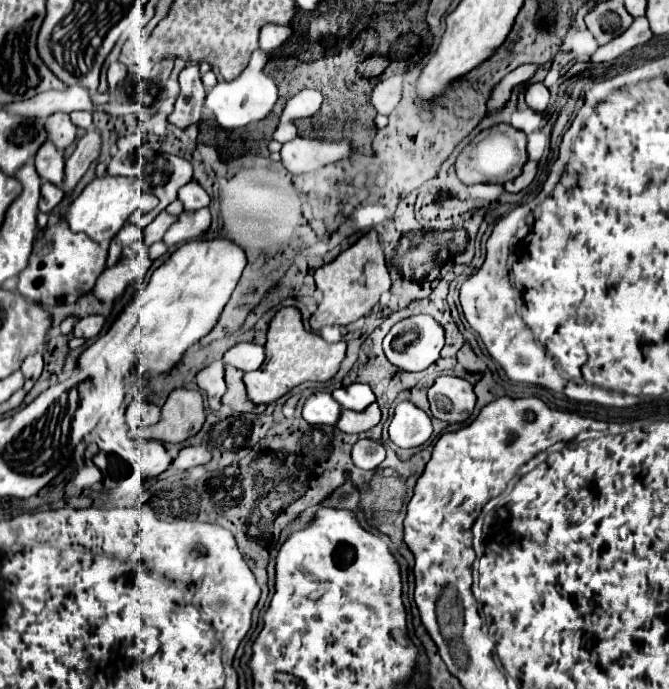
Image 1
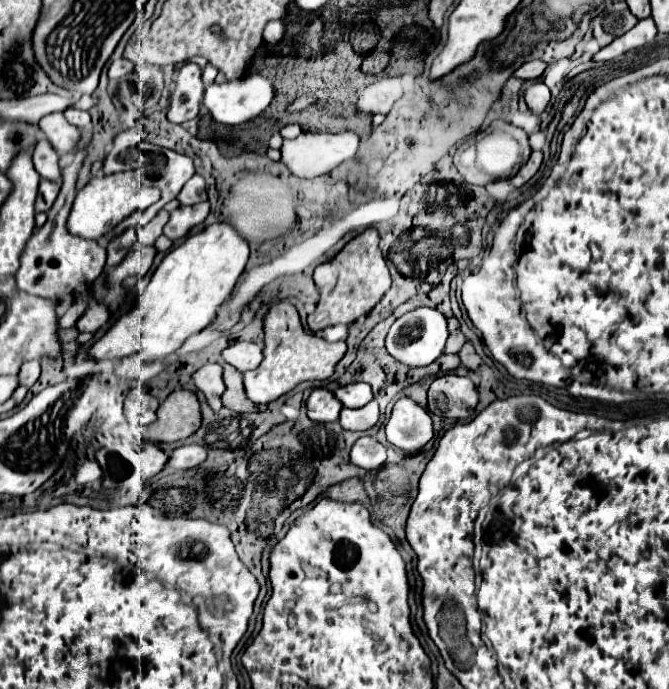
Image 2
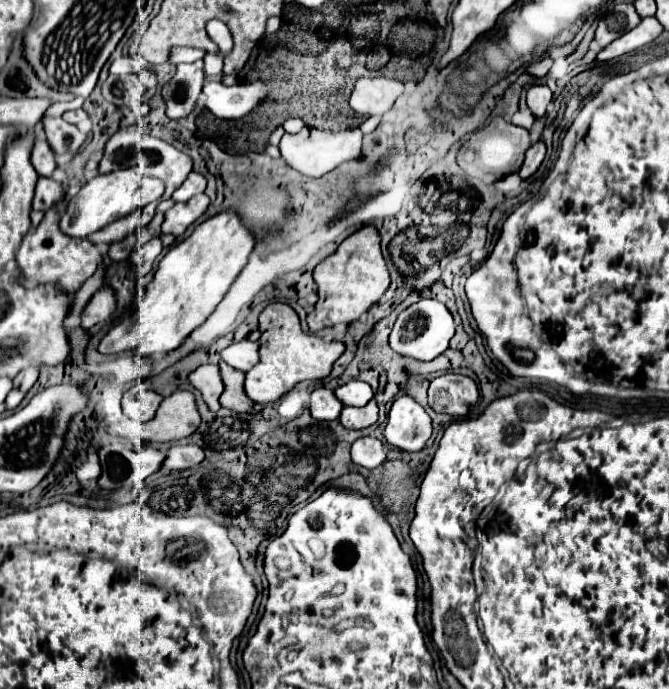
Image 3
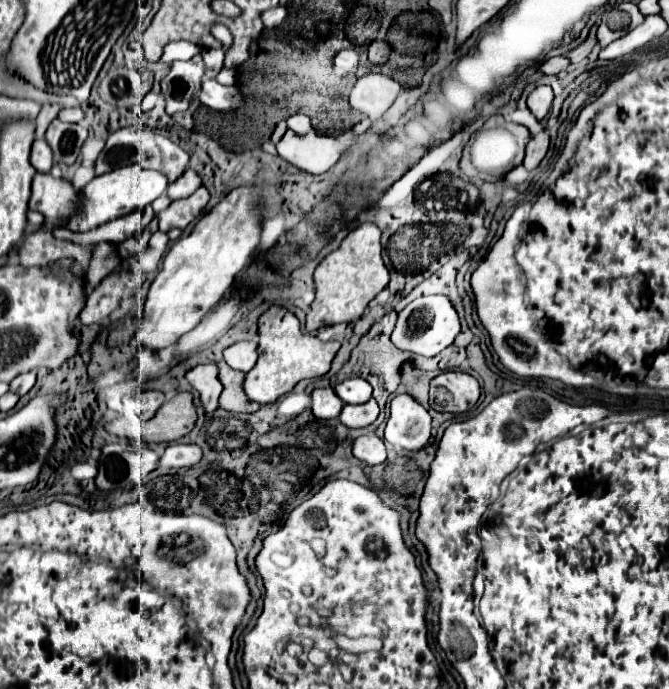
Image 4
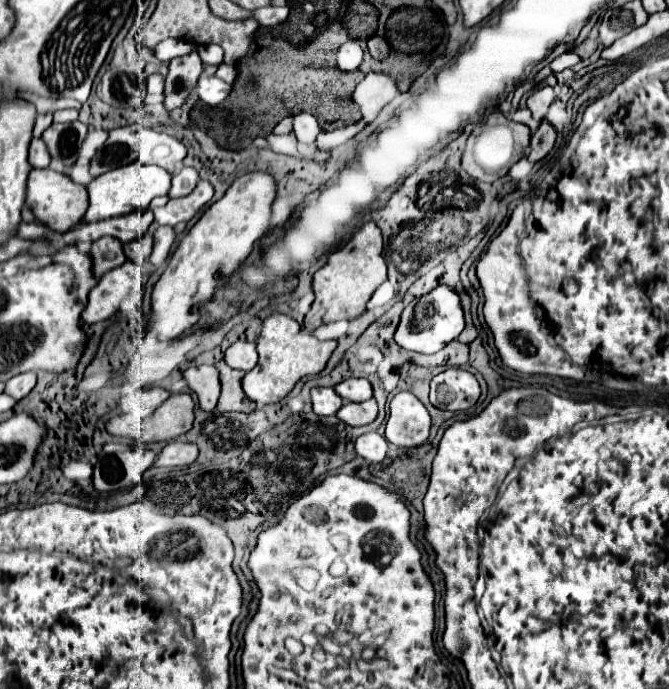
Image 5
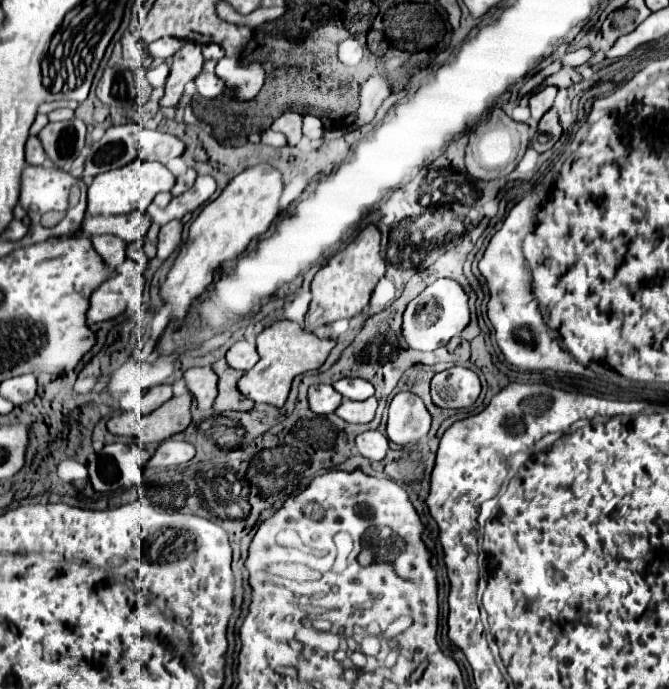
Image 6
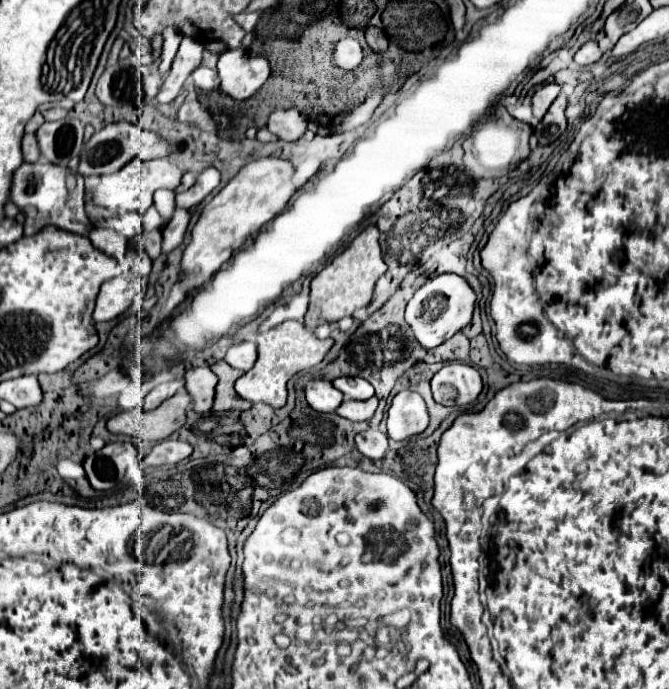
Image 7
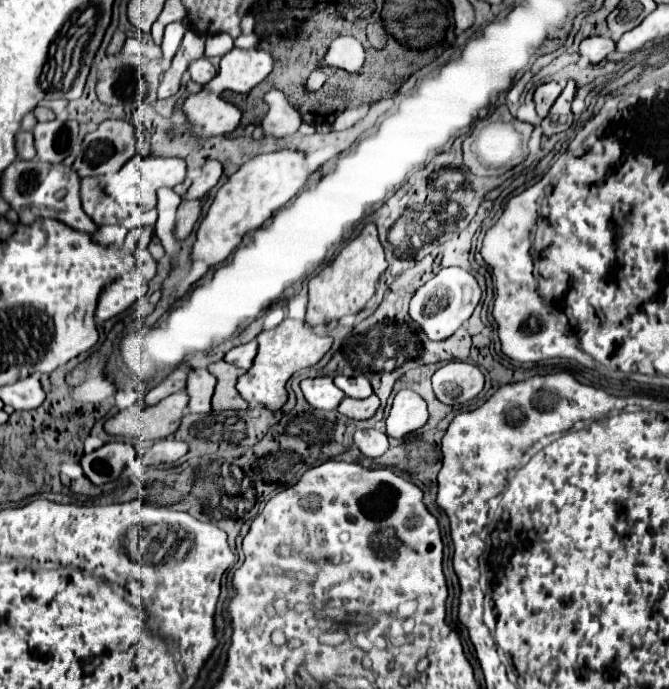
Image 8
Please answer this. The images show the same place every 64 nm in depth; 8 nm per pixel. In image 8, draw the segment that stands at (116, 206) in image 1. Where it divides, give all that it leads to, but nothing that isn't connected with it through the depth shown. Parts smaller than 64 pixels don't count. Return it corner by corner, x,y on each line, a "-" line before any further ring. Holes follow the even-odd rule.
136,154
130,158
116,174
104,176
102,186
104,190
116,200
116,202
134,202
144,208
156,206
156,190
162,186
174,188
176,184
182,184
186,178
186,162
182,158
164,158
164,156
140,156

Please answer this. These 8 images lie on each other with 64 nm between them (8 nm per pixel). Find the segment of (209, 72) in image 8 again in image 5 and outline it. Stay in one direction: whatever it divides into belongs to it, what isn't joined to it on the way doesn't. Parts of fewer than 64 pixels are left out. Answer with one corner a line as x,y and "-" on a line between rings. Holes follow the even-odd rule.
202,76
196,84
196,90
198,90
198,96
202,102
206,102
210,106
220,106
224,102
224,98
228,96
230,86
224,80
220,80
218,76

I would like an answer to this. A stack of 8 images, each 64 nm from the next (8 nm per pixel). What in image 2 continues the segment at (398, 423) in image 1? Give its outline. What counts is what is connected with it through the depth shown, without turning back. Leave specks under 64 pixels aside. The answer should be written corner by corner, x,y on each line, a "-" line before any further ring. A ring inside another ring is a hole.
400,398
394,404
384,430
392,446
410,454
418,452
434,436
430,414
412,398

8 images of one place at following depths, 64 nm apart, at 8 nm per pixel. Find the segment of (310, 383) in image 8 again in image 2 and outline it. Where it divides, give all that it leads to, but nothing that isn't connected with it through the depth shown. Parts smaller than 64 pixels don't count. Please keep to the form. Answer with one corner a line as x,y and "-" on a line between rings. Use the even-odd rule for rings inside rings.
316,388
310,394
306,408
308,408
308,418
314,422
336,422
340,416
342,404
340,400
336,400
336,396
330,390

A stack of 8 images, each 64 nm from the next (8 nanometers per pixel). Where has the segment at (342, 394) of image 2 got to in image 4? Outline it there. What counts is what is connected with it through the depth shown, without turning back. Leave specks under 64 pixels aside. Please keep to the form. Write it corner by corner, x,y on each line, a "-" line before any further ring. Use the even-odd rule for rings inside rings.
364,378
344,380
334,390
342,398
342,402
346,402
346,404
364,404
372,398
372,386

